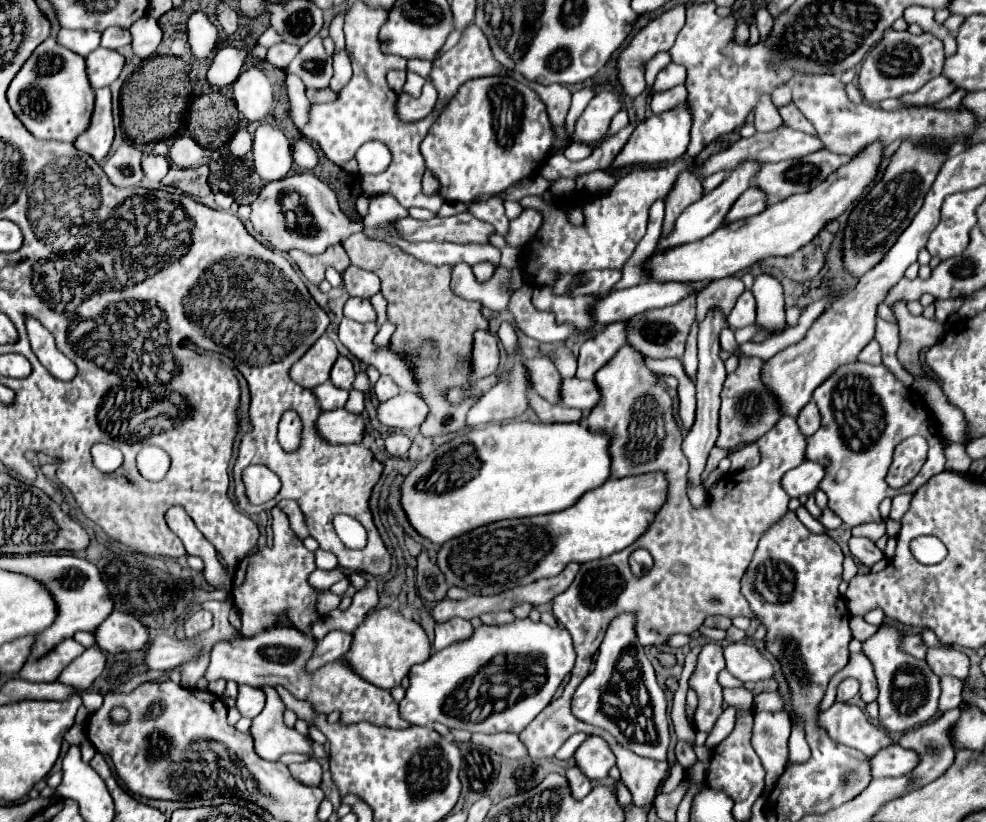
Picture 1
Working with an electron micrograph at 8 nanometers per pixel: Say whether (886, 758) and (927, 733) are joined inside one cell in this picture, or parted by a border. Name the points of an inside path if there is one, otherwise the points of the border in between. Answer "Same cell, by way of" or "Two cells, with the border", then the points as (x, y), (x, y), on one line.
Two cells, with the border (895, 741), (898, 744), (900, 744), (900, 746), (903, 746), (908, 750), (913, 750), (918, 755), (918, 765), (908, 775)

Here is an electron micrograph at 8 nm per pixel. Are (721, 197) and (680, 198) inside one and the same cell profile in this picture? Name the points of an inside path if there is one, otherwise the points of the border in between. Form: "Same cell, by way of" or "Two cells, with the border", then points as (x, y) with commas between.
Two cells, with the border (662, 238), (671, 233), (673, 225), (680, 217), (680, 214), (688, 206), (703, 198), (705, 193)

